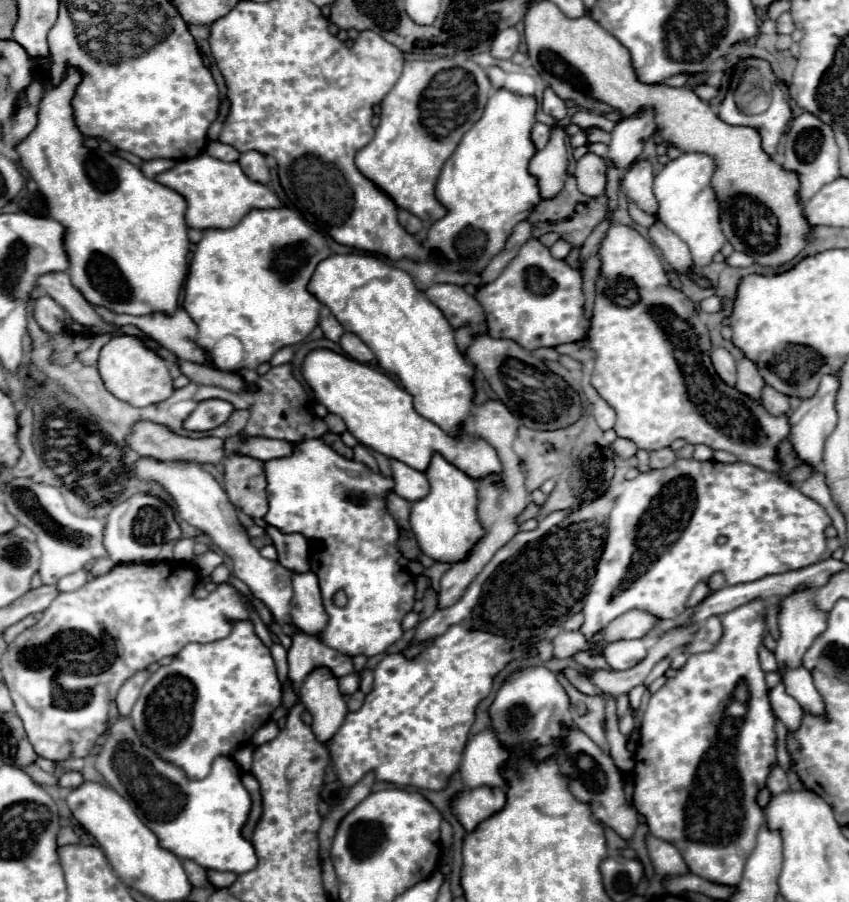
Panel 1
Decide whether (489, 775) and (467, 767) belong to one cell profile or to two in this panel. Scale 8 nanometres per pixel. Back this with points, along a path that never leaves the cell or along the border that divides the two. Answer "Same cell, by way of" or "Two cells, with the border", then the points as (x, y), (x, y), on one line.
Same cell, by way of (479, 769)

